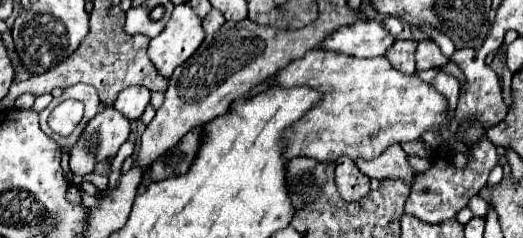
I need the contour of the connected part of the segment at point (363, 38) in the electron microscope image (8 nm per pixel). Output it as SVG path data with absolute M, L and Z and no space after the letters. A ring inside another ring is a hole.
M359 20L351 26L343 26L331 38L327 38L319 48L343 52L355 58L375 58L385 56L395 44L395 36L377 20Z

